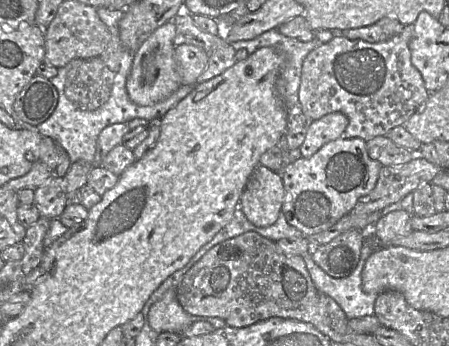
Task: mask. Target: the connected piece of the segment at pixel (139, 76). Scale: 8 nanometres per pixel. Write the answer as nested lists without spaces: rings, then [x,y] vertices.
[[[174,20],[157,28],[134,53],[126,90],[129,98],[137,105],[150,106],[168,98],[181,85],[181,76],[175,58],[176,26]]]

